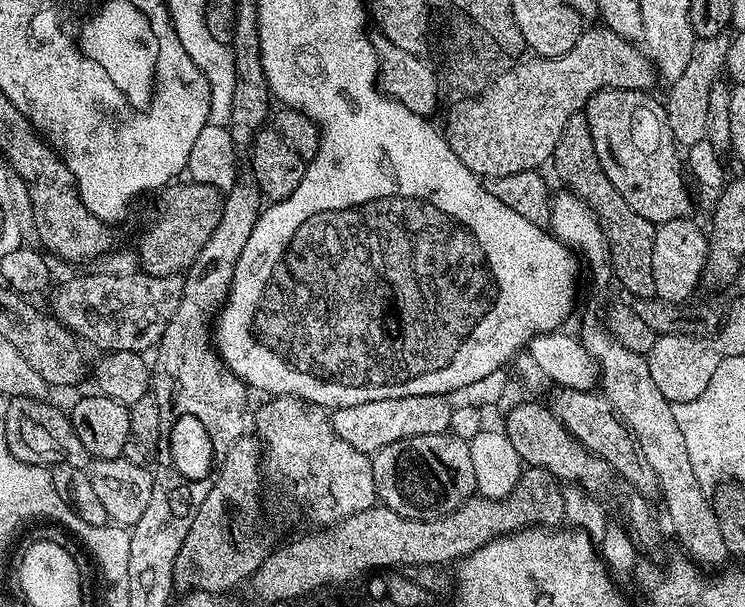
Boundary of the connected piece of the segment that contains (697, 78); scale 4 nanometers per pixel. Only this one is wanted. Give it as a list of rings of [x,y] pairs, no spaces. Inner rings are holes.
[[[727,35],[715,36],[712,40],[700,40],[690,54],[690,62],[686,62],[686,70],[667,89],[666,111],[670,130],[674,134],[677,145],[687,150],[694,142],[702,142],[706,136],[706,106],[709,105],[710,86],[722,76],[724,63],[728,53]]]

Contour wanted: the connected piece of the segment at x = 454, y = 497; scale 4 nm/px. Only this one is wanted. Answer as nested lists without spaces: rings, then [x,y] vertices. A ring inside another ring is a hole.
[[[448,432],[422,434],[414,438],[402,438],[402,442],[390,442],[390,446],[374,453],[371,461],[379,503],[406,518],[433,520],[445,516],[466,503],[476,492],[474,462],[470,459],[468,441]]]

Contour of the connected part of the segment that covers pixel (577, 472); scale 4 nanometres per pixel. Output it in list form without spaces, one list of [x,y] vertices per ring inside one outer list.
[[[525,402],[507,413],[506,431],[514,450],[528,468],[545,468],[561,482],[575,482],[589,494],[601,494],[614,481],[614,471],[602,457],[592,453],[575,439],[556,412],[544,404]]]

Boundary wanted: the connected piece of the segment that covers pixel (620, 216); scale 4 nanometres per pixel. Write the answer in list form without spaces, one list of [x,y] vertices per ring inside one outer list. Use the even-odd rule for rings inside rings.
[[[583,114],[570,118],[570,122],[566,122],[566,130],[562,130],[562,138],[558,138],[558,146],[554,150],[551,163],[556,164],[556,172],[564,183],[561,185],[567,186],[596,211],[596,217],[604,227],[604,233],[612,251],[612,274],[615,283],[620,283],[636,300],[653,299],[656,295],[654,238],[657,225],[642,218],[642,214],[634,214],[626,198],[622,198],[622,194],[614,190],[614,182],[606,178],[606,170],[602,170],[598,162],[598,154],[594,150],[594,138],[590,138],[590,126]]]

